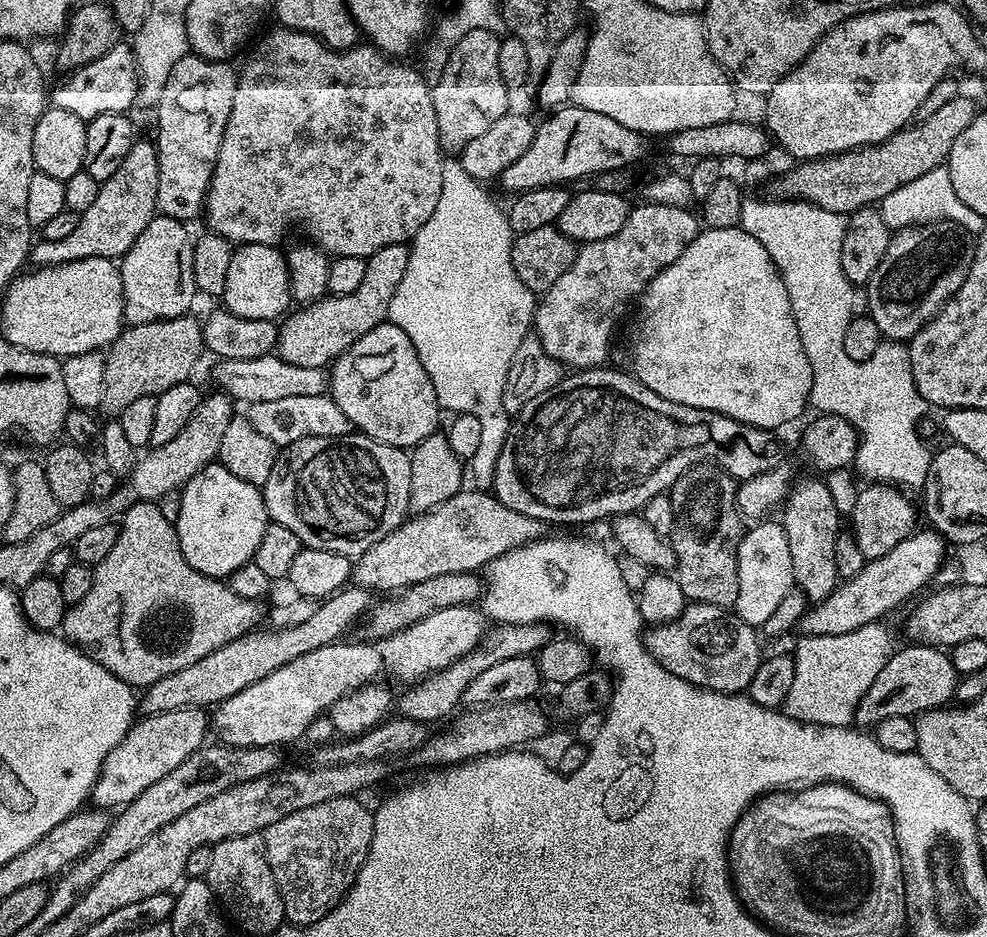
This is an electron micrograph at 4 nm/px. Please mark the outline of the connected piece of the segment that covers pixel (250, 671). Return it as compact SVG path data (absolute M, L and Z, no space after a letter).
M348 586L323 599L314 610L314 618L306 618L306 622L298 622L298 626L268 626L265 627L265 632L253 630L245 636L226 642L218 650L206 654L206 658L194 662L188 668L178 670L174 674L166 674L166 678L158 678L158 682L149 684L143 693L143 711L153 716L170 710L207 709L209 706L221 704L226 698L238 694L238 690L254 686L254 682L266 678L266 674L274 674L278 666L286 666L286 662L294 662L294 658L302 658L302 654L310 654L310 650L337 643L343 637L340 635L348 627L349 631L368 611L368 596L370 597L369 589Z

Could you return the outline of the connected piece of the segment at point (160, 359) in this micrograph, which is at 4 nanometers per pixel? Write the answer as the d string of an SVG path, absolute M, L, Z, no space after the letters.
M192 314L125 327L106 352L100 408L118 414L137 398L157 397L170 390L170 386L185 383L200 360L200 351L203 353L205 348L201 321L196 321Z

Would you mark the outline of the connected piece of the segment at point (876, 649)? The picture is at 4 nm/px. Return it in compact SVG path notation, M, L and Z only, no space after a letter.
M800 638L794 651L794 686L785 698L782 708L802 724L845 727L850 720L850 710L862 702L866 690L878 678L878 670L886 666L888 657L894 651L894 644L888 640L856 640L860 638Z

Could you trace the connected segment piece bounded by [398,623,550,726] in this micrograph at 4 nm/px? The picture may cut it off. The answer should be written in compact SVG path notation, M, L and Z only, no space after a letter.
M497 623L485 631L483 640L474 650L470 650L462 658L455 660L450 666L433 672L413 683L412 688L404 697L399 697L399 715L405 720L417 720L419 724L431 725L431 720L440 720L443 716L451 717L457 711L456 703L459 705L464 697L466 686L474 682L484 670L490 670L494 662L502 662L502 658L514 658L515 656L527 656L539 653L541 646L547 644L550 633L547 632L543 623L538 624L502 624Z

